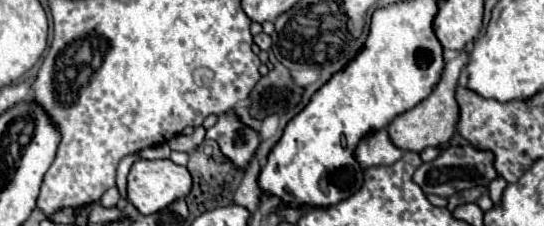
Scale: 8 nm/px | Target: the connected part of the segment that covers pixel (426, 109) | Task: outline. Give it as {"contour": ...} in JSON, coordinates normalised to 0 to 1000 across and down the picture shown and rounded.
{"contour":[[[853,217],[835,270],[820,279],[816,296],[816,332],[809,350],[809,367],[801,376],[801,394],[779,438],[772,447],[765,473],[735,500],[713,562],[713,606],[717,624],[739,659],[739,668],[765,668],[772,677],[783,650],[805,650],[816,642],[831,615],[831,597],[838,588],[838,553],[842,553],[842,518],[846,518],[846,482],[838,456],[838,385],[842,385],[842,350],[846,323],[853,305],[853,243],[860,243],[860,226]]]}

